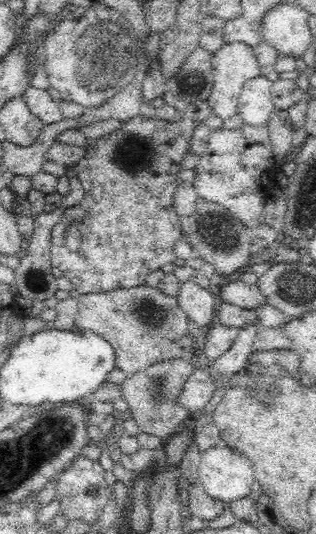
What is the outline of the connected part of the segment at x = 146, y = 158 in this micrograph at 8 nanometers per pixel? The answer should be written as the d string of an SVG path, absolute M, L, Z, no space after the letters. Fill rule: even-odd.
M204 100L188 104L181 120L190 120L192 124L178 122L174 128L176 134L170 134L170 122L166 120L156 117L144 119L137 115L126 120L120 129L108 136L96 138L92 147L86 149L83 158L71 168L82 184L84 196L78 204L64 210L60 222L52 230L50 244L52 265L58 267L71 280L78 295L140 286L145 284L148 274L159 269L162 264L176 259L174 245L183 239L179 216L173 205L176 176L182 168L184 154L189 152L190 130L204 123L211 113L210 106ZM78 218L82 220L78 228L80 246L78 250L70 251L64 245L65 233Z

